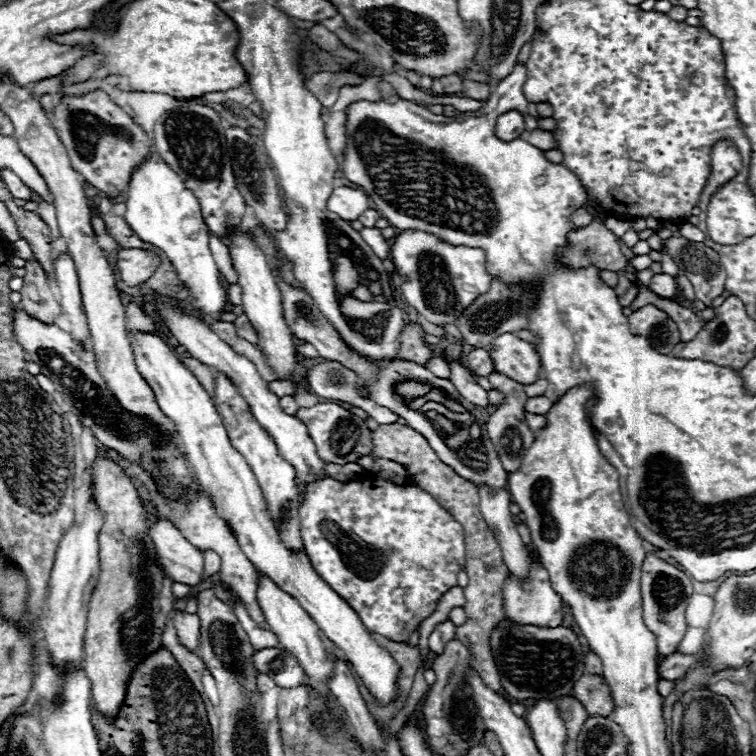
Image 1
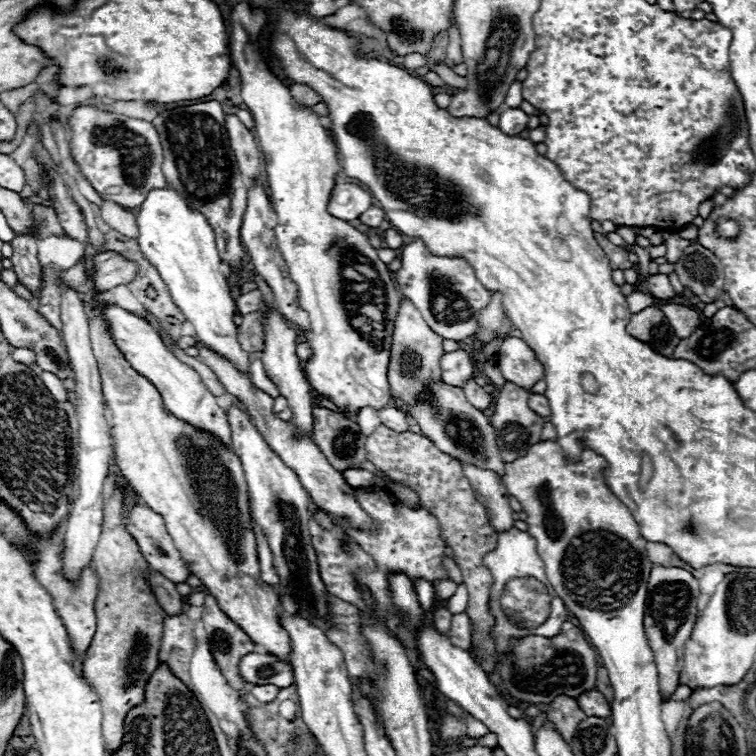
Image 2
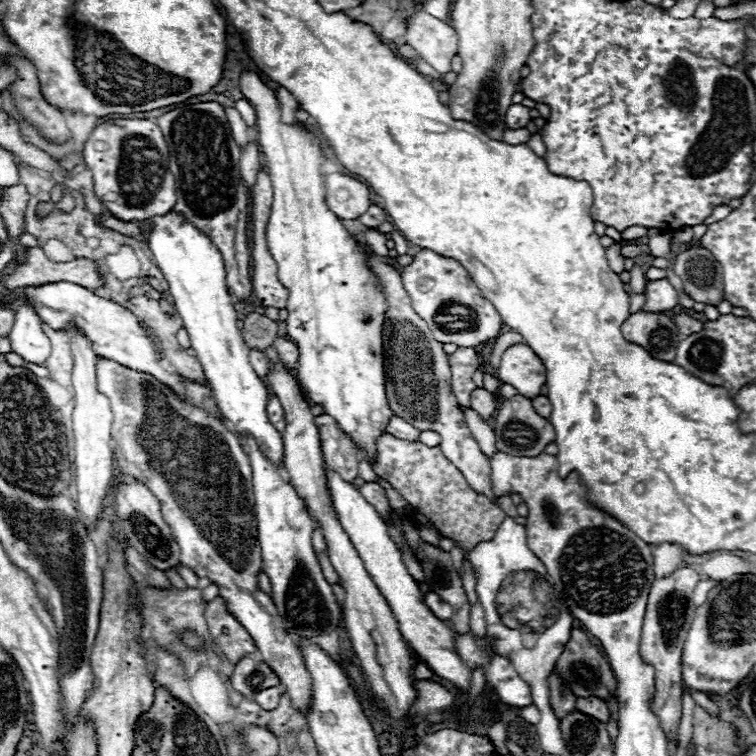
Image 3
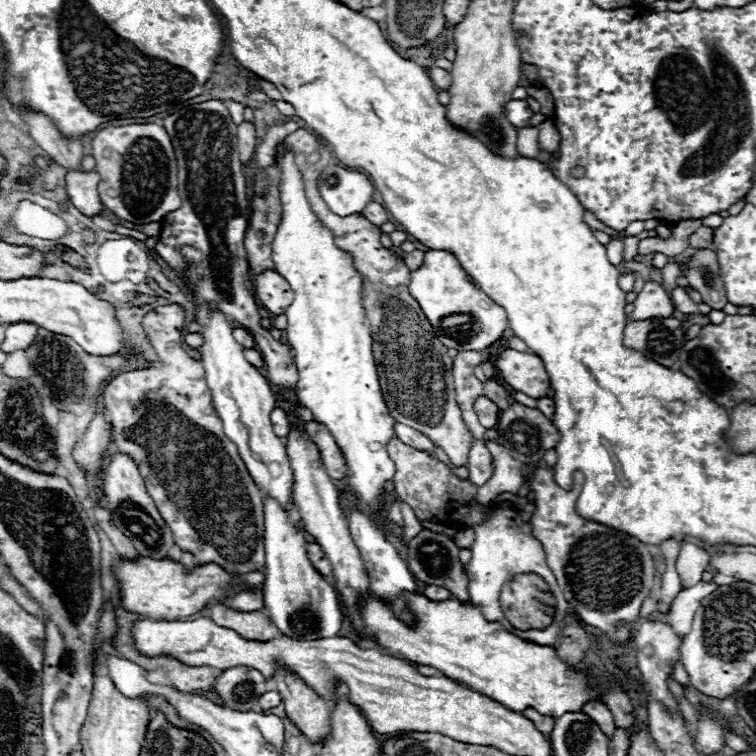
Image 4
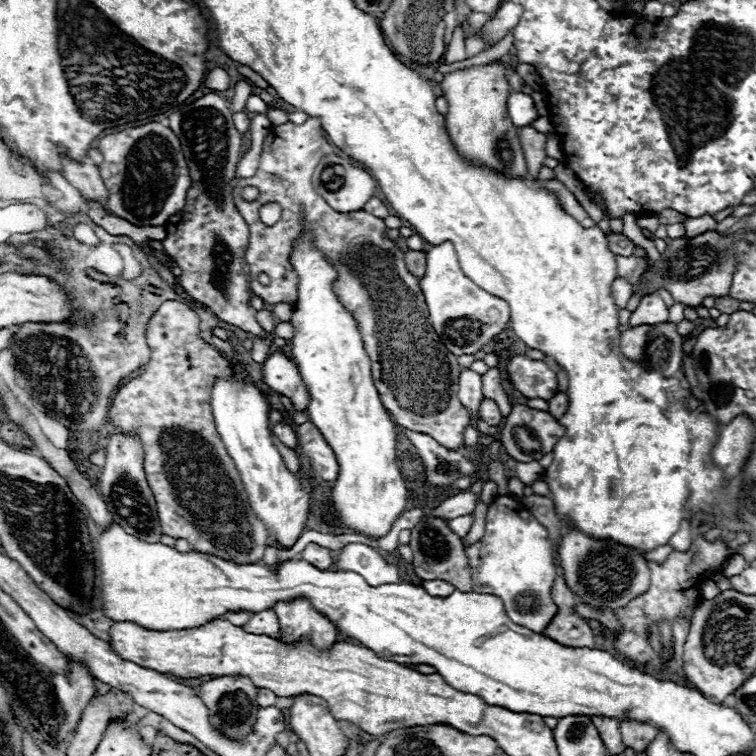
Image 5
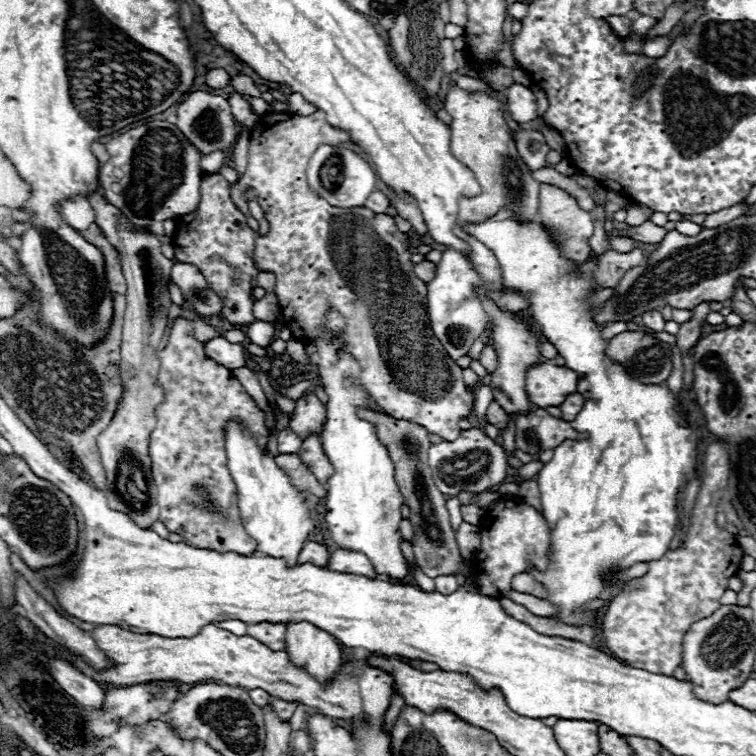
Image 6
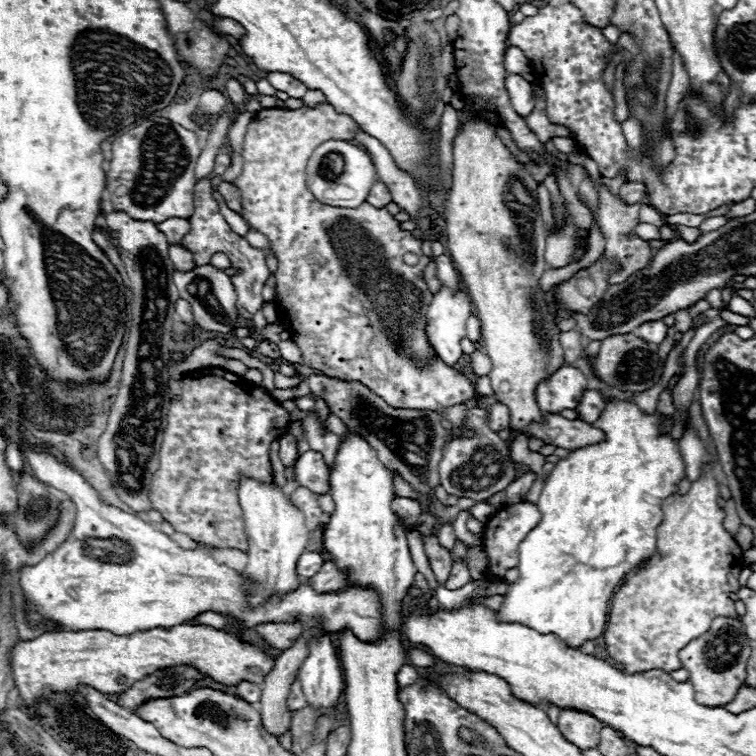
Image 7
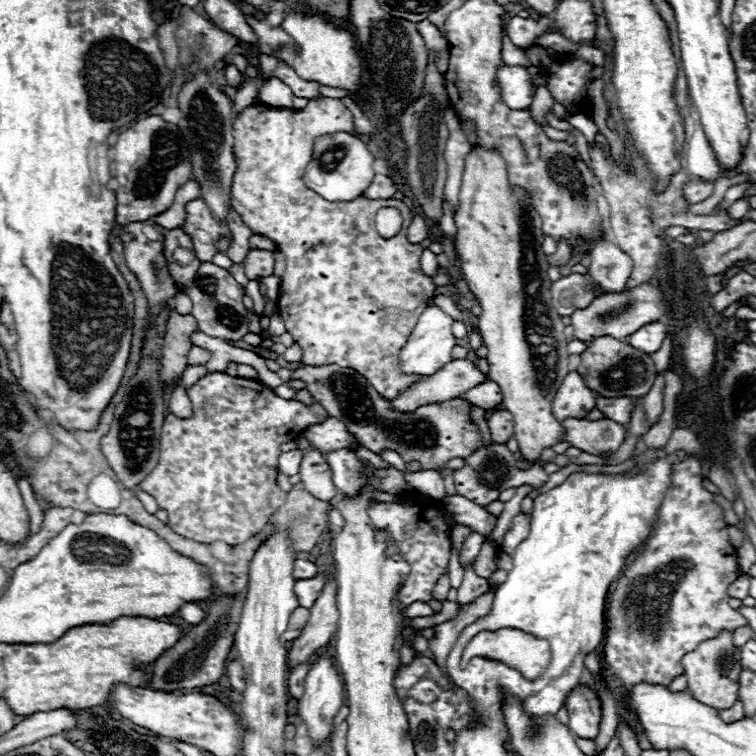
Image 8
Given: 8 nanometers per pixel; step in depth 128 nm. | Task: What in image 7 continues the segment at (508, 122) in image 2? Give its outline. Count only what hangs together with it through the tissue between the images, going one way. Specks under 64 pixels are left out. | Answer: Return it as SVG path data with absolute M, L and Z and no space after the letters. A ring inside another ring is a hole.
M510 74L506 78L506 90L512 102L512 108L520 116L528 116L534 110L534 90L528 80L524 80L520 74Z

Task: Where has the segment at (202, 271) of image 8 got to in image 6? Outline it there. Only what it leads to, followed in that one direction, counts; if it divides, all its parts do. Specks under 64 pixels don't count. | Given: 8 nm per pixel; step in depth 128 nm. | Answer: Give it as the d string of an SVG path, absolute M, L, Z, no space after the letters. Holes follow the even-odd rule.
M176 262L172 266L172 280L182 290L184 298L192 302L194 310L202 318L220 316L224 300L210 288L210 284L206 282L206 278L202 276L202 272L196 266Z

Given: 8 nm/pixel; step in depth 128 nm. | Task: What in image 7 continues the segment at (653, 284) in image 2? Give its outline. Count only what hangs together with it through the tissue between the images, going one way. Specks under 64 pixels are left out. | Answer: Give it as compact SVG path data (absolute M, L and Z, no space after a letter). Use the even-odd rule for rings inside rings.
M654 320L654 322L644 322L642 326L638 326L634 330L634 334L650 344L660 344L666 336L668 336L668 326L662 320Z

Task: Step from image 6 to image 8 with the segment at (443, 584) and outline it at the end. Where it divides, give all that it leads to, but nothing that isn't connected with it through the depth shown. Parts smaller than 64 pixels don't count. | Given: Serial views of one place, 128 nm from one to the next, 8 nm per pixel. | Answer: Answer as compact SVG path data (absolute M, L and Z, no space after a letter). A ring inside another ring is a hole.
M472 532L472 534L464 540L464 544L462 544L462 554L460 554L462 566L468 564L468 562L474 562L474 558L480 554L480 548L482 548L484 542L486 542L486 536L482 536L482 534L478 534L478 532Z

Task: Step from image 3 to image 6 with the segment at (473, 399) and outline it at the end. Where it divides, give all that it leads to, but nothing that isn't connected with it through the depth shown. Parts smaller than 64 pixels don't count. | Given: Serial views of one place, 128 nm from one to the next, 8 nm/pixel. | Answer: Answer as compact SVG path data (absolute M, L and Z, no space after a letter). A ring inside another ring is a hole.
M492 402L492 404L488 406L486 416L488 416L490 424L494 424L494 426L500 428L500 430L504 430L504 428L508 426L508 414L502 410L502 406L500 406L498 402Z

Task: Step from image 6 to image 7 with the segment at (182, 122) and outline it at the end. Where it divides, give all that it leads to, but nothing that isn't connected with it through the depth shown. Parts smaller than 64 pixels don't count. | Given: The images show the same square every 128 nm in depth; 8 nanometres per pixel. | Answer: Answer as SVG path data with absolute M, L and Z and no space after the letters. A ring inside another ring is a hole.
M206 90L202 96L200 96L200 104L198 104L198 112L204 112L204 114L216 114L216 112L224 112L224 108L228 106L228 100L222 92L218 90Z

